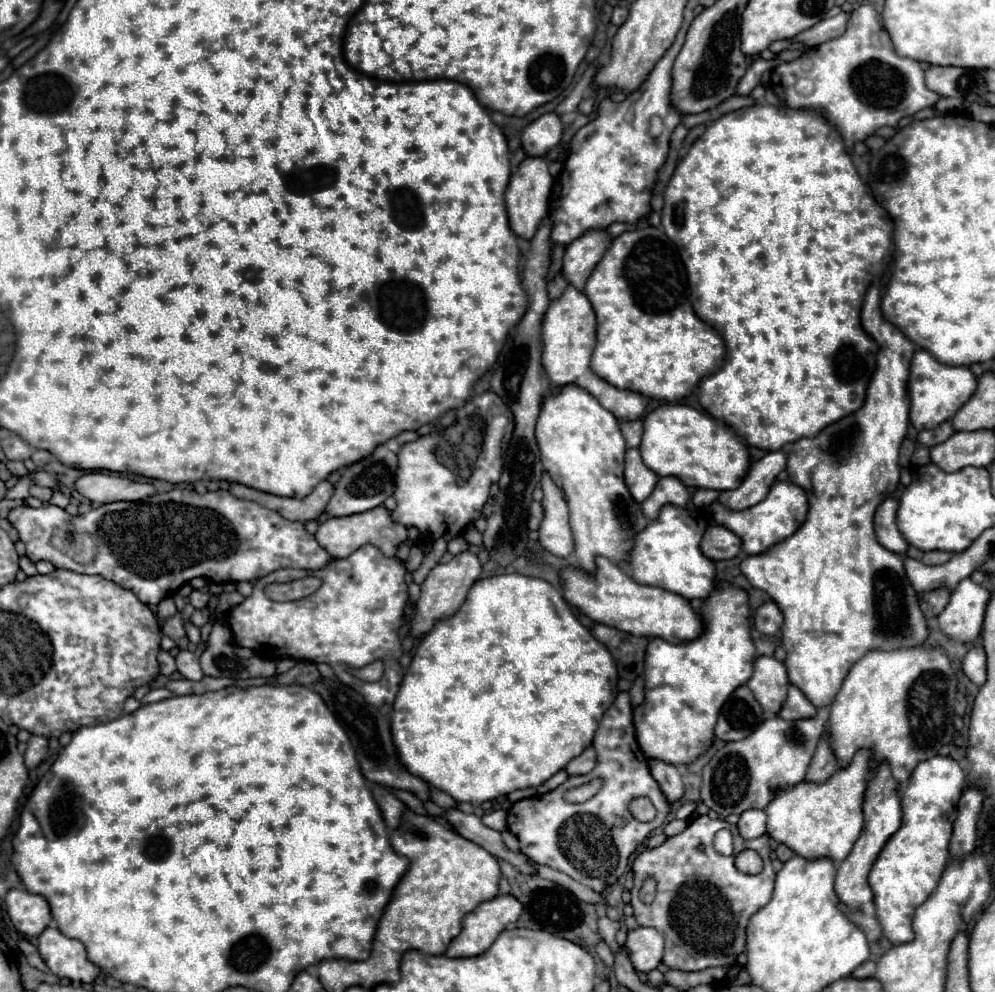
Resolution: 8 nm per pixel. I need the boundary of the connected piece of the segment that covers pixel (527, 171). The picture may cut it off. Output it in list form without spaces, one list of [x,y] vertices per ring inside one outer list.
[[[526,156],[518,170],[512,174],[512,180],[506,190],[506,210],[510,218],[510,228],[520,238],[532,238],[538,230],[540,222],[548,216],[548,196],[552,190],[552,174],[548,170],[546,158]]]

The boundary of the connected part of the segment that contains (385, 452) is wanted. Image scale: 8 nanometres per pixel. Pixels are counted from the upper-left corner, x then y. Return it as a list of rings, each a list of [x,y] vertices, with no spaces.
[[[384,444],[378,446],[374,454],[370,454],[368,458],[342,468],[342,478],[334,488],[334,494],[326,506],[326,514],[330,518],[352,516],[382,506],[382,502],[394,492],[394,472],[396,472],[396,454],[390,452]]]

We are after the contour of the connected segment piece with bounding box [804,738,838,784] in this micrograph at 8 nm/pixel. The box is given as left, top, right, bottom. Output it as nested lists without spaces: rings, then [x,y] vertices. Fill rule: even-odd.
[[[822,738],[804,780],[812,780],[814,784],[820,784],[820,780],[828,780],[828,776],[832,776],[832,772],[836,772],[836,770],[838,770],[836,758],[830,752],[830,746],[828,746],[826,738]]]

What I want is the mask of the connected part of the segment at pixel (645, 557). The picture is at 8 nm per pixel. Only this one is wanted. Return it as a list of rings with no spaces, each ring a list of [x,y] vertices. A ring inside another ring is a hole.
[[[664,506],[658,520],[650,522],[630,552],[632,578],[638,584],[658,586],[688,600],[708,598],[716,586],[716,566],[700,552],[700,540],[708,528],[708,514],[678,506]]]

